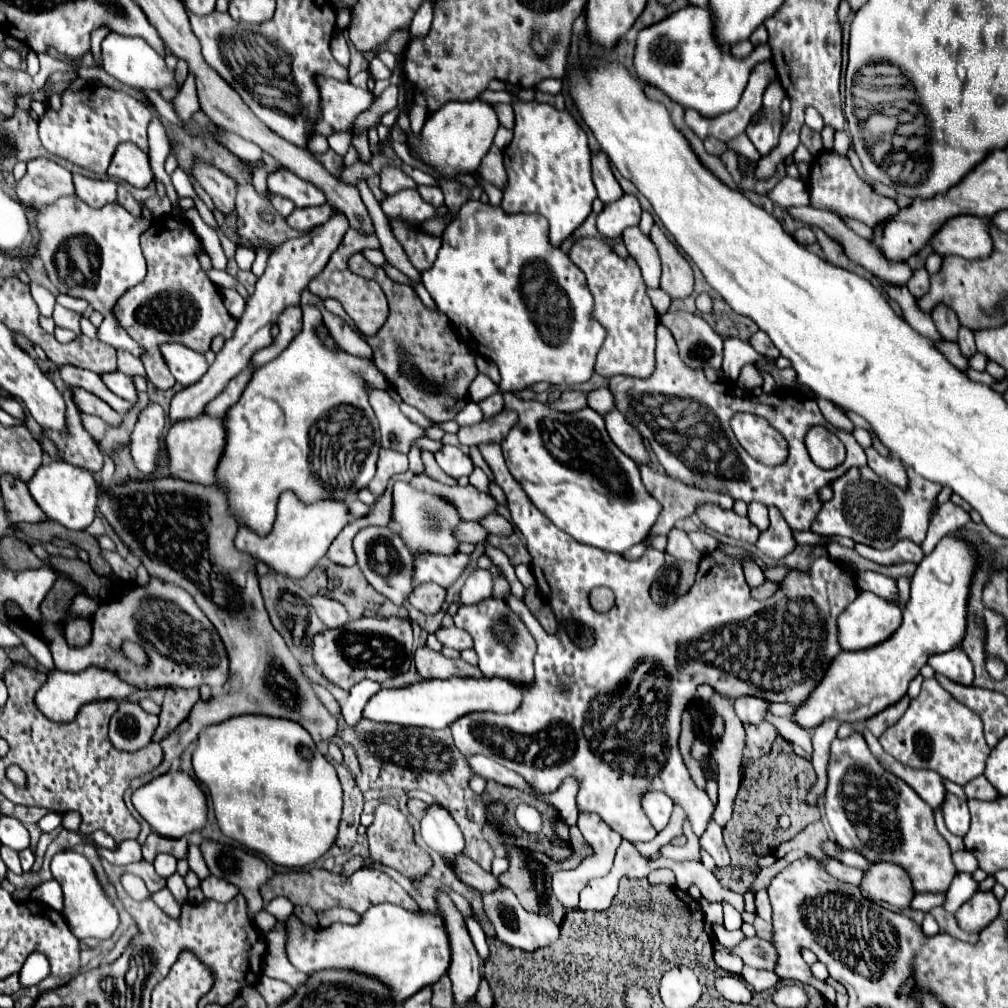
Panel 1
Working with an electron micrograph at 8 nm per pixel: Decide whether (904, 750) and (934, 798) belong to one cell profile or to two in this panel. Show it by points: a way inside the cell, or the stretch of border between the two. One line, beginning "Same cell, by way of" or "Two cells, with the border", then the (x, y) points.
Two cells, with the border (879, 739), (885, 752), (895, 757), (901, 764), (914, 769), (935, 771), (944, 779)

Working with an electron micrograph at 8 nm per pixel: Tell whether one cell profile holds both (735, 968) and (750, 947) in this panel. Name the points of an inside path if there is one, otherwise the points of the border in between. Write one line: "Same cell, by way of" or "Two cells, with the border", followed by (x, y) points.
Two cells, with the border (715, 952), (719, 951), (722, 953), (728, 953), (728, 955), (738, 957), (740, 961), (743, 961), (744, 967)

